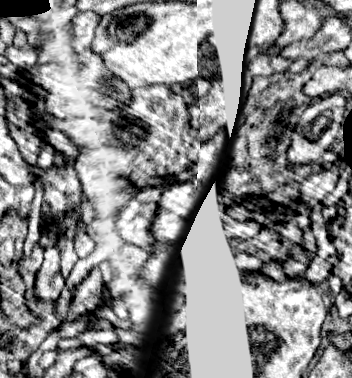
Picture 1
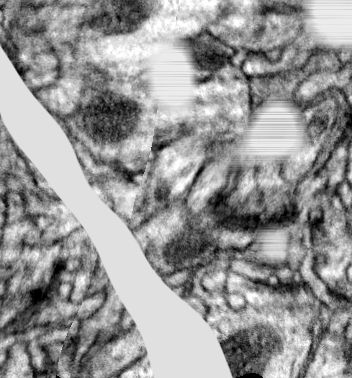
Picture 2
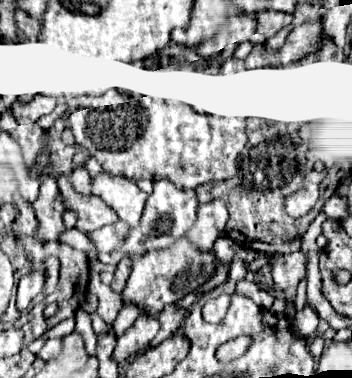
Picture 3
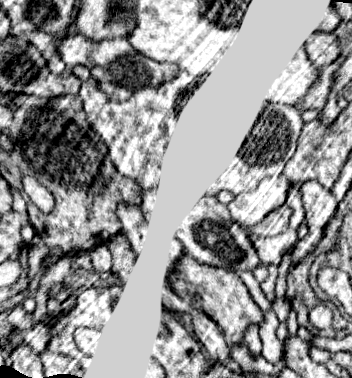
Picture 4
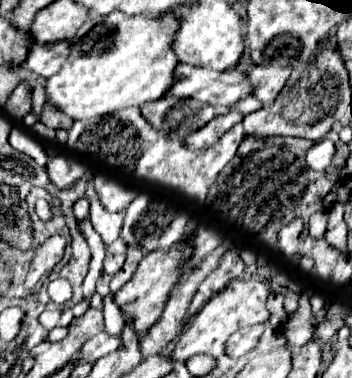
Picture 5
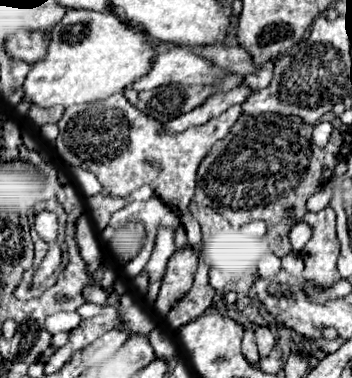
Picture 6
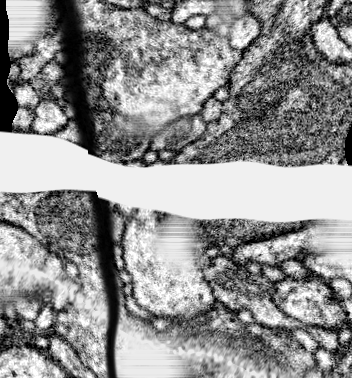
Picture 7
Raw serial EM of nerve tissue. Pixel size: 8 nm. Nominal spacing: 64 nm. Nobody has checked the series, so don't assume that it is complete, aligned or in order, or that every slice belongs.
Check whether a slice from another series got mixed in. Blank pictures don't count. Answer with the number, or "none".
7

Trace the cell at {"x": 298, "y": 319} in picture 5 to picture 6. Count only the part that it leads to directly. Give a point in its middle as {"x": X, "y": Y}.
{"x": 273, "y": 365}

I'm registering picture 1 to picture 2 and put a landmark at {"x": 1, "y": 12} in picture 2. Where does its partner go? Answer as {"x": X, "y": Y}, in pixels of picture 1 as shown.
{"x": 26, "y": 38}

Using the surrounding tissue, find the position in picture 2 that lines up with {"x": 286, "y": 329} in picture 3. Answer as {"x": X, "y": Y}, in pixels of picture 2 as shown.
{"x": 286, "y": 307}

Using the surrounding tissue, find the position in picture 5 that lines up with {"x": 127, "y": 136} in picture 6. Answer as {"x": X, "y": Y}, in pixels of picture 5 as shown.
{"x": 133, "y": 158}

